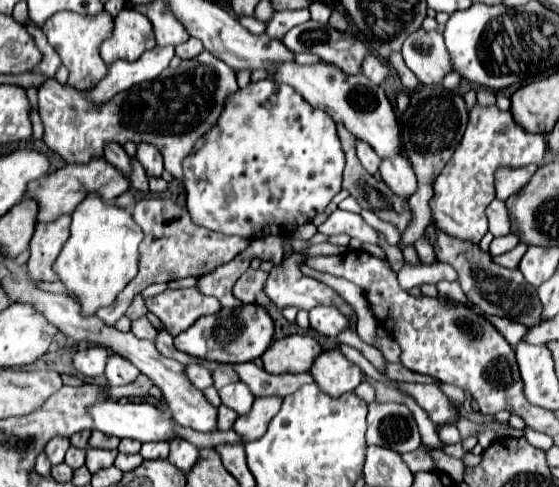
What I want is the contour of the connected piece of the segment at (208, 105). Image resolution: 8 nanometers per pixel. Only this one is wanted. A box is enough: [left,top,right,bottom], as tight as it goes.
[27,22,239,180]

